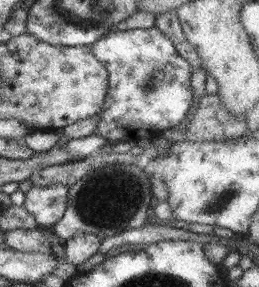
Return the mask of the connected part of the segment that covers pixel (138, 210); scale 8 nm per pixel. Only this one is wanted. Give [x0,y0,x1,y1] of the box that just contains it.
[49,161,155,242]

